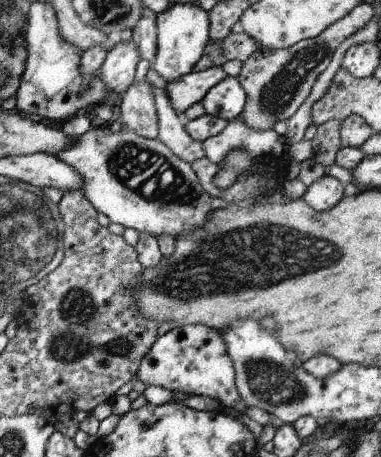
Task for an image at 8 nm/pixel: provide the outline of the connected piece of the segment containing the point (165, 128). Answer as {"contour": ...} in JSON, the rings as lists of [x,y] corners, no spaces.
{"contour":[[[153,86],[153,94],[155,94],[158,115],[158,140],[169,146],[183,161],[193,166],[194,162],[205,156],[202,142],[193,140],[187,134],[177,114],[173,111],[165,91]]]}

